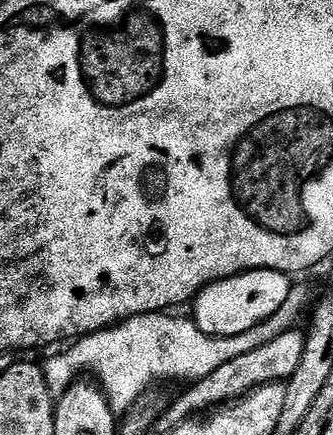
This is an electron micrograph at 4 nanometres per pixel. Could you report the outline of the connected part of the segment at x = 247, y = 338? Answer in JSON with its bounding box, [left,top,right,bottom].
[44,285,310,416]

